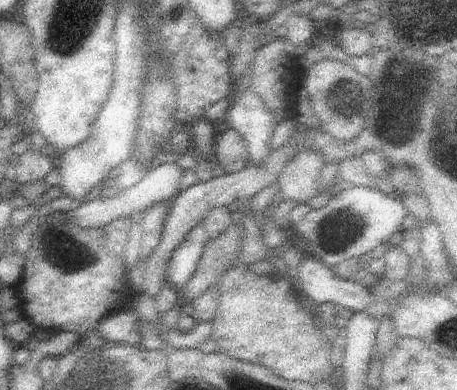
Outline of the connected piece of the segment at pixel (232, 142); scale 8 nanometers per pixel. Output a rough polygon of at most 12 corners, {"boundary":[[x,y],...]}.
{"boundary":[[231,127],[216,137],[214,155],[227,174],[249,163],[247,143]]}

